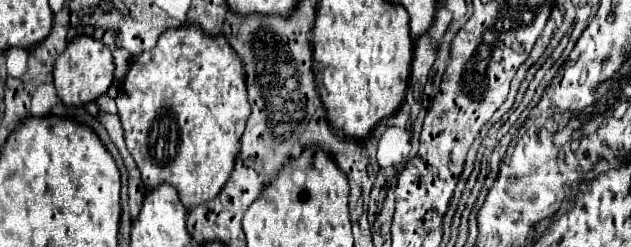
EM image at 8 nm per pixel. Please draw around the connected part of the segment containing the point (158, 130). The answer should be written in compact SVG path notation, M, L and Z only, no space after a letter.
M183 24L165 30L153 50L143 52L133 60L115 102L125 130L127 148L149 190L169 182L179 192L185 208L219 194L233 170L235 156L239 154L239 138L251 114L243 64L225 36L209 36L197 24Z

